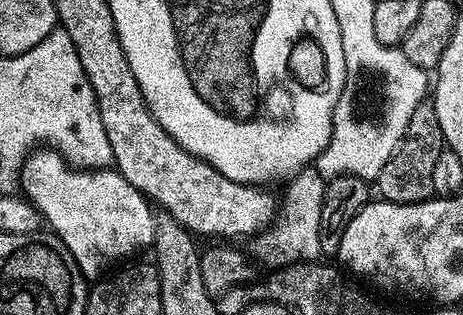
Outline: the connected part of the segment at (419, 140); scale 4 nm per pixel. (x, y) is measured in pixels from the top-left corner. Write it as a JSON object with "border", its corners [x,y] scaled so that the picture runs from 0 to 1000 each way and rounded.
{"border":[[[920,311],[898,340],[894,362],[886,362],[886,387],[877,387],[873,435],[860,451],[860,463],[834,502],[834,527],[808,575],[823,625],[853,648],[901,648],[914,635],[931,635],[942,622],[937,603],[937,524],[946,489],[963,476],[955,400],[946,400],[946,362],[942,333],[931,314]]]}

